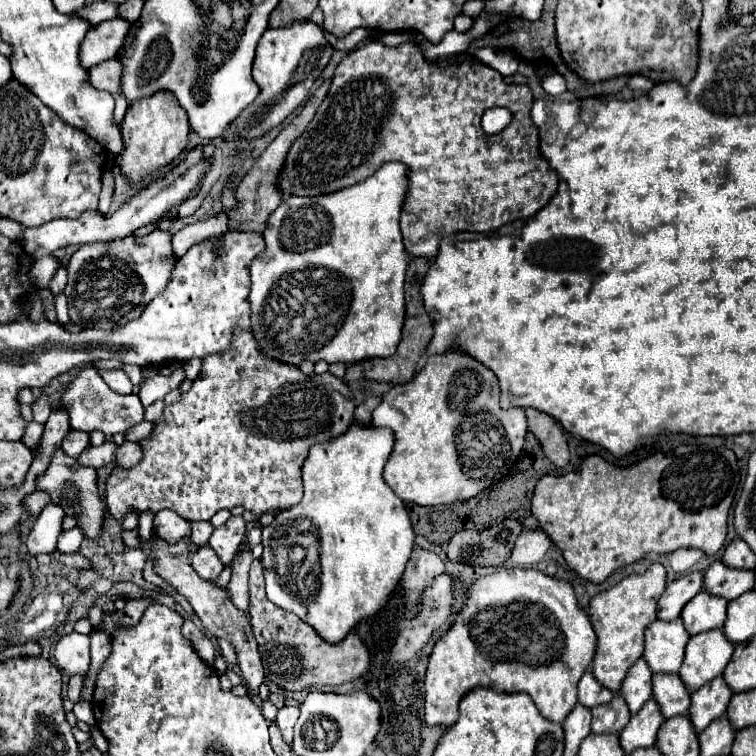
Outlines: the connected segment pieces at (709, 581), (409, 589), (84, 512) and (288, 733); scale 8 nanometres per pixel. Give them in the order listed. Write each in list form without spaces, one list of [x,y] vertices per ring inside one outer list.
[[[721,560],[713,562],[707,568],[703,578],[705,578],[705,584],[703,584],[705,592],[713,596],[721,596],[729,602],[753,588],[753,570],[727,568]]]
[[[413,548],[407,568],[405,568],[405,574],[403,574],[405,606],[407,606],[405,618],[411,618],[413,612],[417,612],[419,596],[421,596],[423,588],[427,584],[431,584],[431,580],[441,572],[445,572],[443,562],[435,552],[429,552],[423,548]]]
[[[57,448],[57,452],[53,452],[49,468],[41,476],[37,476],[37,490],[47,492],[51,496],[51,502],[59,504],[65,510],[65,514],[81,516],[77,520],[77,526],[83,528],[87,538],[99,536],[99,532],[101,532],[99,528],[101,528],[101,520],[103,520],[103,512],[105,512],[105,502],[99,500],[97,472],[93,468],[85,468],[85,466],[77,464],[77,458],[71,458],[61,448]]]
[[[283,706],[283,708],[279,710],[279,714],[277,714],[275,724],[279,726],[279,730],[281,730],[281,734],[283,734],[283,740],[285,740],[287,744],[293,742],[293,726],[295,726],[295,722],[297,722],[297,716],[299,716],[299,708],[297,708],[297,706]]]

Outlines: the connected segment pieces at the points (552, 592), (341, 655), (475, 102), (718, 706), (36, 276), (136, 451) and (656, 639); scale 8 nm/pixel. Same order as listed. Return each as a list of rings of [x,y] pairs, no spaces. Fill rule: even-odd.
[[[509,568],[483,576],[471,584],[463,610],[457,614],[451,630],[441,636],[429,656],[425,674],[425,722],[429,726],[451,728],[459,718],[459,700],[475,688],[493,688],[497,692],[527,692],[541,716],[563,722],[577,704],[577,684],[595,656],[597,636],[589,616],[577,606],[571,584],[555,580],[539,570]]]
[[[253,560],[251,572],[249,572],[249,616],[253,634],[259,642],[259,650],[263,656],[263,668],[267,678],[277,684],[279,688],[287,692],[297,692],[305,688],[315,686],[339,686],[345,682],[353,682],[361,676],[365,676],[371,668],[371,656],[363,640],[349,632],[345,640],[339,644],[329,644],[327,640],[321,640],[313,626],[305,624],[295,614],[289,614],[277,606],[273,606],[265,596],[265,574],[261,560]]]
[[[369,42],[353,52],[349,52],[341,64],[335,68],[335,74],[333,74],[333,80],[331,80],[331,88],[323,100],[323,104],[319,106],[315,118],[311,120],[311,124],[305,128],[305,132],[301,134],[301,138],[297,138],[287,154],[287,160],[285,160],[285,166],[283,166],[283,172],[281,172],[281,178],[279,178],[279,184],[281,184],[281,190],[285,196],[291,196],[291,194],[299,194],[299,196],[319,196],[319,194],[329,194],[329,192],[337,192],[337,190],[343,190],[347,186],[353,186],[353,184],[359,184],[363,180],[367,180],[371,174],[375,174],[385,162],[403,162],[407,164],[409,168],[409,192],[407,192],[407,200],[405,200],[405,206],[403,206],[403,212],[401,212],[401,232],[403,232],[403,242],[405,242],[405,250],[411,254],[411,256],[427,256],[427,258],[435,258],[437,256],[437,250],[439,250],[439,244],[441,244],[441,238],[445,234],[451,234],[451,232],[491,232],[491,230],[497,230],[513,220],[527,220],[527,218],[533,218],[533,214],[537,214],[557,192],[557,184],[559,184],[559,178],[557,178],[557,172],[549,166],[549,162],[543,158],[543,154],[539,152],[539,128],[531,122],[529,118],[529,108],[533,104],[533,94],[529,90],[529,86],[525,84],[507,84],[503,82],[503,78],[499,76],[497,70],[481,64],[479,60],[475,60],[475,56],[471,54],[457,54],[457,56],[451,56],[451,58],[443,58],[443,60],[437,60],[437,62],[429,62],[421,48],[413,42],[405,42],[405,44],[399,44],[395,48],[389,48],[381,42]],[[495,106],[503,106],[503,108],[509,108],[515,118],[513,122],[497,136],[487,136],[483,134],[479,122],[481,122],[481,116],[485,110],[489,108],[495,108]]]
[[[715,678],[705,688],[699,688],[699,692],[691,694],[691,708],[689,718],[695,728],[695,732],[703,732],[707,724],[717,720],[719,716],[725,716],[725,708],[731,700],[733,692],[723,684],[723,678]]]
[[[43,256],[41,260],[35,260],[31,270],[29,270],[29,278],[37,288],[47,288],[55,276],[55,272],[59,270],[61,260],[53,258],[53,256]]]
[[[125,442],[117,448],[115,466],[137,466],[143,460],[143,450],[139,442]]]
[[[681,618],[673,622],[655,620],[645,630],[643,658],[653,674],[677,674],[683,662],[683,650],[689,640]]]

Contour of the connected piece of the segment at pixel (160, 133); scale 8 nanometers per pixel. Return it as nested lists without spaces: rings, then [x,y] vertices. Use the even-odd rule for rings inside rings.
[[[155,92],[153,96],[141,98],[137,100],[137,104],[129,106],[121,124],[121,134],[125,142],[125,150],[121,154],[121,172],[127,180],[137,182],[157,168],[169,164],[185,150],[189,120],[171,92]]]

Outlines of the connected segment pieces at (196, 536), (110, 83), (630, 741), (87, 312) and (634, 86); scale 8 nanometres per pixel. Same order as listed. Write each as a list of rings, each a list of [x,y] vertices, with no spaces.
[[[191,520],[189,524],[191,524],[191,542],[197,544],[197,546],[203,546],[203,544],[209,540],[211,532],[213,532],[211,522],[197,522],[197,520]]]
[[[107,60],[89,70],[89,80],[97,90],[107,90],[113,96],[121,90],[121,60]]]
[[[653,700],[645,702],[645,706],[629,720],[625,730],[619,734],[619,742],[625,754],[637,750],[637,748],[649,748],[655,744],[655,736],[659,726],[663,724],[663,716]]]
[[[153,230],[147,236],[81,246],[67,264],[69,282],[65,296],[69,300],[71,322],[81,328],[109,330],[135,320],[155,296],[165,292],[175,264],[171,234],[161,230]]]
[[[631,76],[631,78],[627,80],[627,88],[631,88],[631,90],[649,92],[653,86],[655,86],[655,82],[649,80],[649,78],[645,78],[645,76]]]

